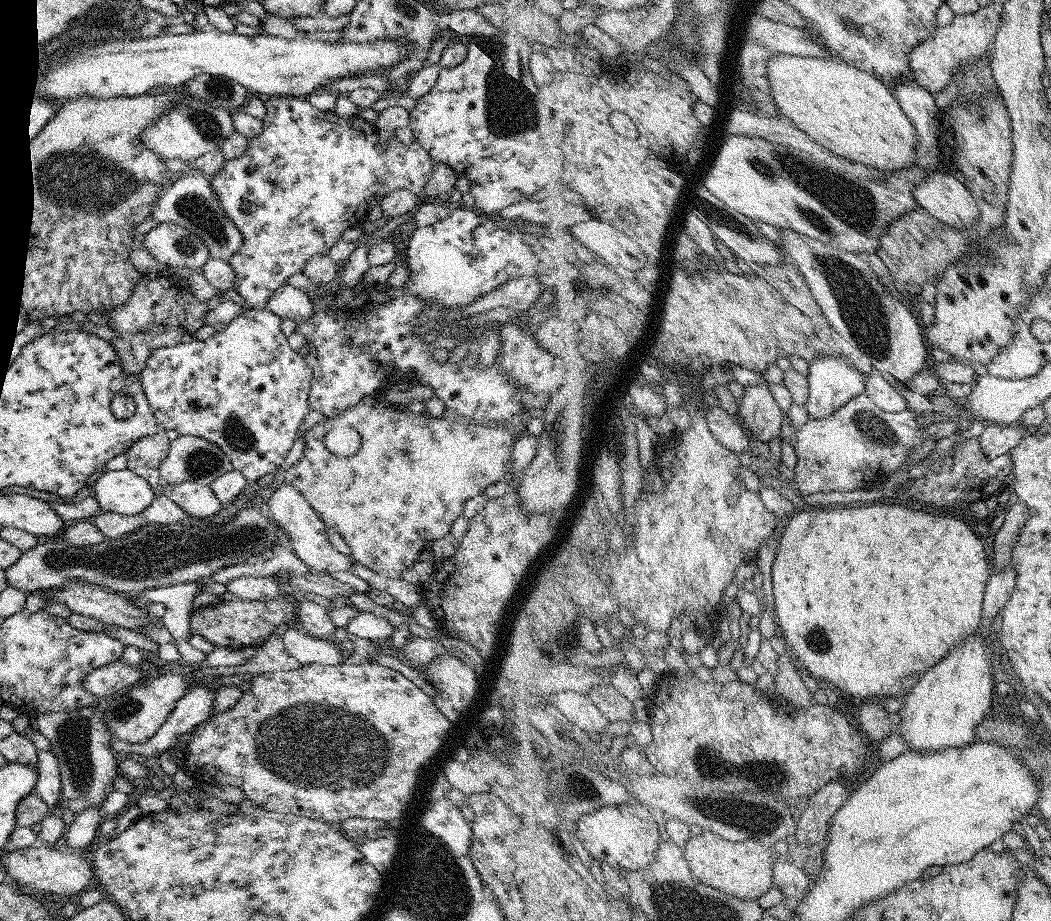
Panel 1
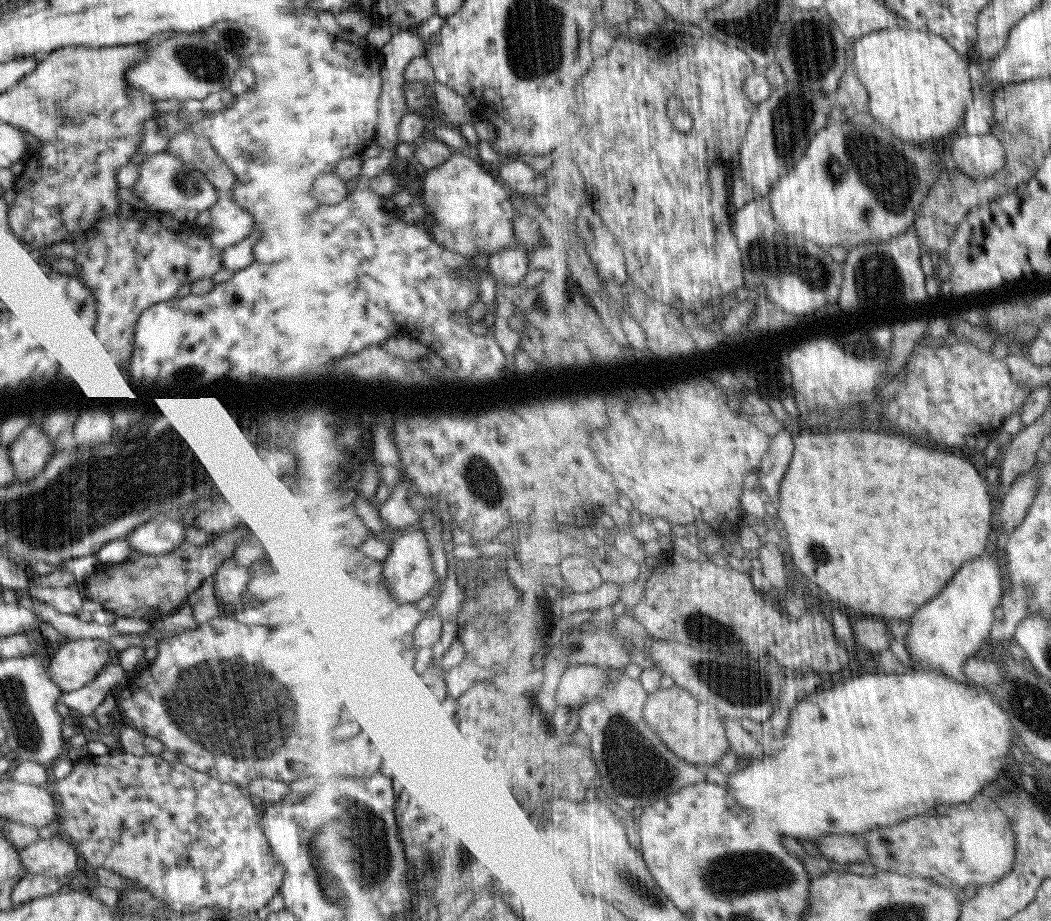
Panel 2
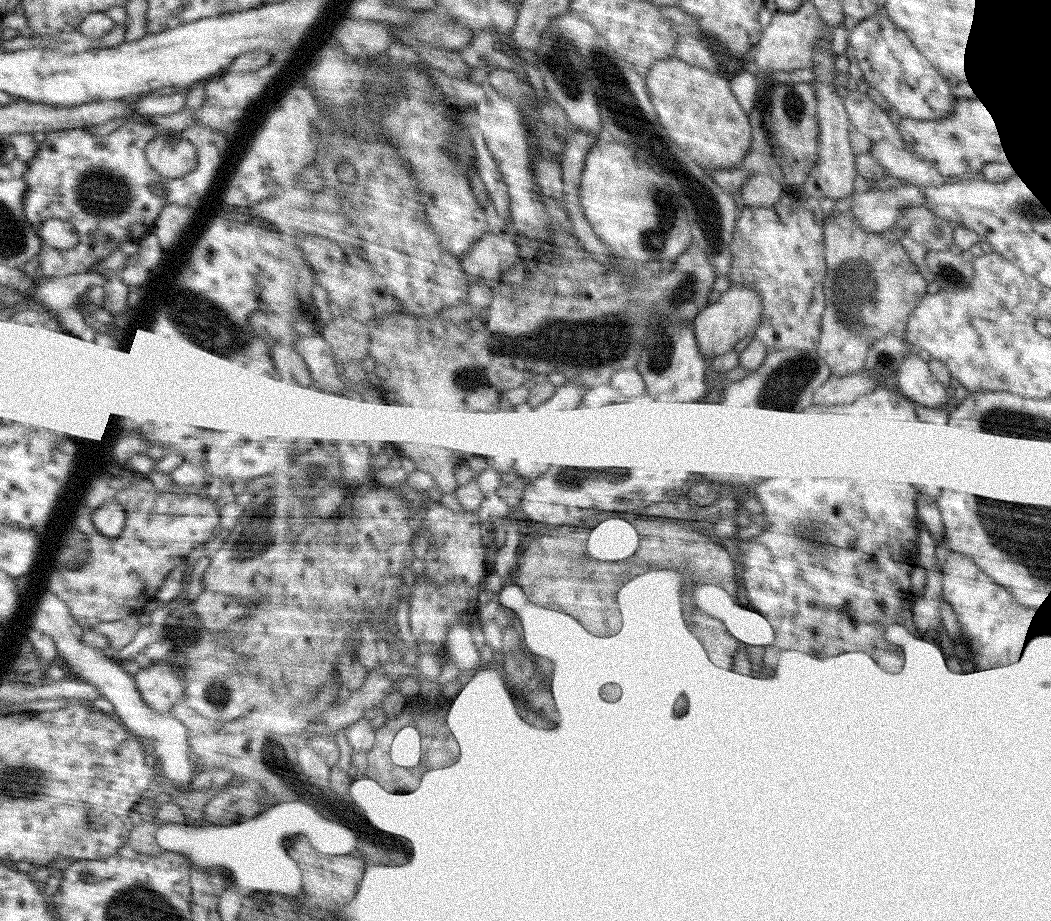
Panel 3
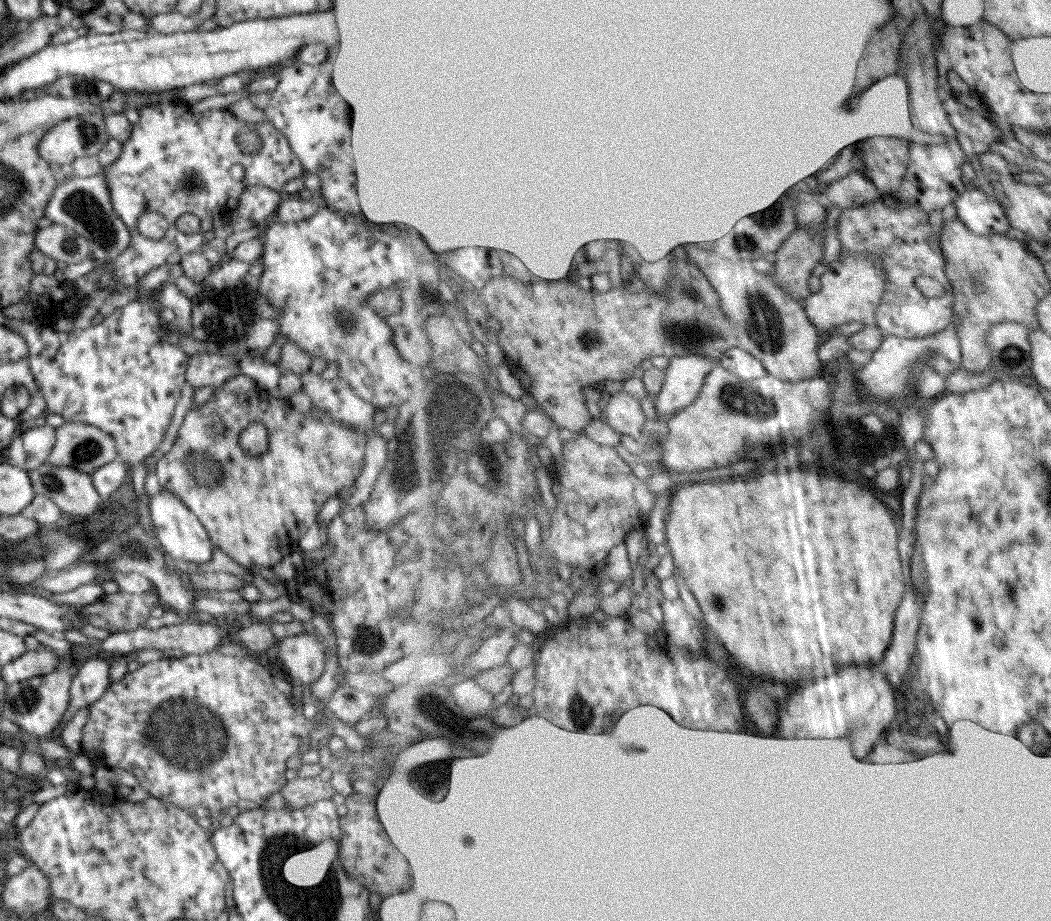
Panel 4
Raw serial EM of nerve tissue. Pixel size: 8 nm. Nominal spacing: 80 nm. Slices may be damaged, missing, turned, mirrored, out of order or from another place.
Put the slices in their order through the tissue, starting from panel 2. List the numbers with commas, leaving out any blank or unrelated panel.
2, 1, 4, 3

